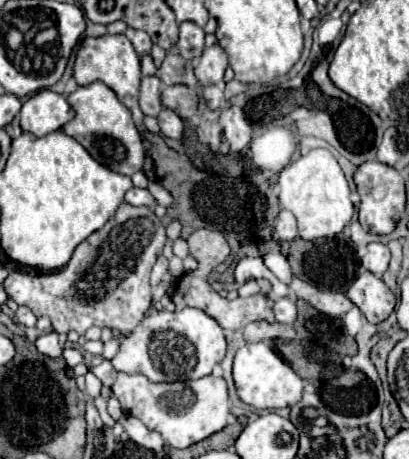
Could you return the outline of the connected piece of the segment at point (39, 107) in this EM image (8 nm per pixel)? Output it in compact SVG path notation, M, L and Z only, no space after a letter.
M44 89L22 103L20 127L24 131L34 133L36 137L44 137L52 131L62 129L72 117L74 111L68 105L66 97L50 89Z

